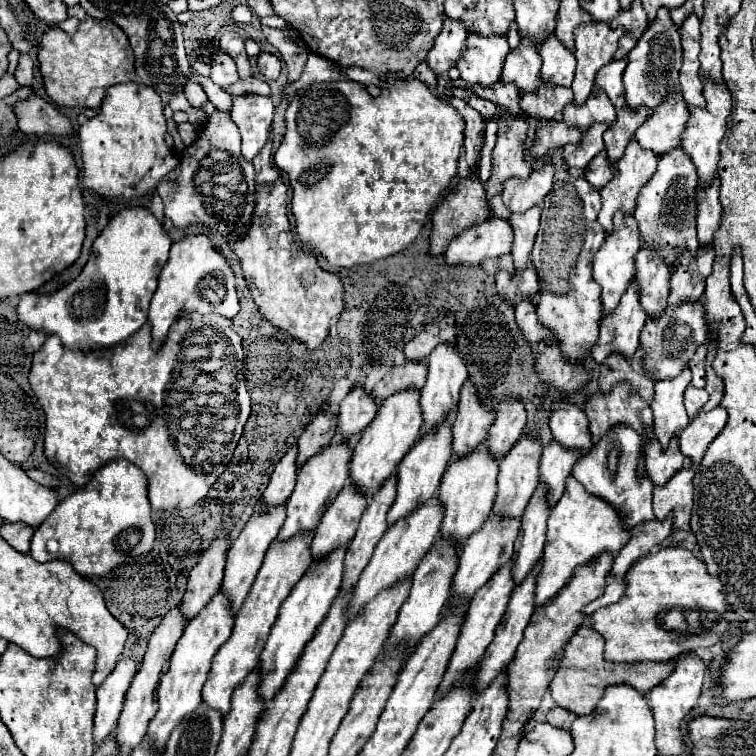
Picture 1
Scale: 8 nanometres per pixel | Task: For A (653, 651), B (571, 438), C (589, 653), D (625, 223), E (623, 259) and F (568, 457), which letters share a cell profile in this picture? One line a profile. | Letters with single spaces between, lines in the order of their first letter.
A
B
C
D E
F

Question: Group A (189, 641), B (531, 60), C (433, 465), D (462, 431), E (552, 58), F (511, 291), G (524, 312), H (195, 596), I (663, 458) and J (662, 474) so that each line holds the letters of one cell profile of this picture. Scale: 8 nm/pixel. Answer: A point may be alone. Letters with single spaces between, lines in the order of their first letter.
A
B
C
D
E
F
G
H
I J

